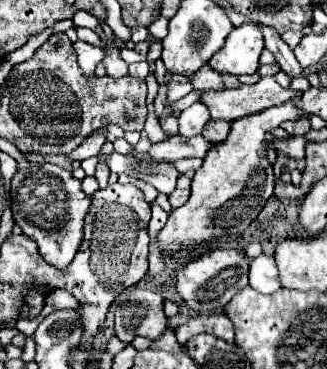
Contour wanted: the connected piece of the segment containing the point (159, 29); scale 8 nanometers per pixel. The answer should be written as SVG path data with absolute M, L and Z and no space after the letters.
M159 17L155 23L149 25L149 31L155 39L163 39L167 35L167 25L169 25L169 21L165 17Z

